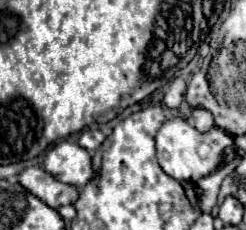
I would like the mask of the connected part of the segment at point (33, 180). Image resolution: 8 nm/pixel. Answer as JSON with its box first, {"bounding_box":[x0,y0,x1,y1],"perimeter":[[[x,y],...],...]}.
{"bounding_box":[16,166,78,208],"perimeter":[[[40,166],[24,168],[16,178],[28,192],[38,196],[44,204],[48,204],[52,208],[58,208],[58,206],[64,206],[64,204],[72,204],[78,198],[78,188],[54,180]]]}

